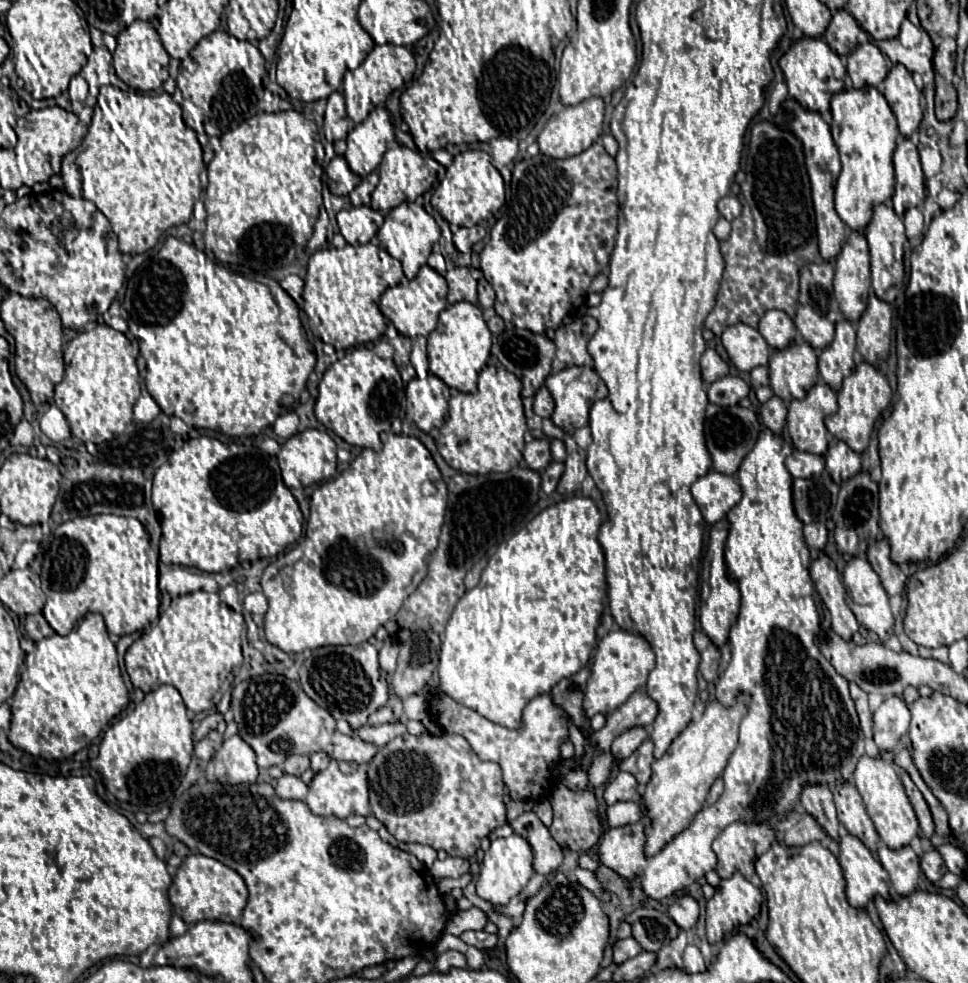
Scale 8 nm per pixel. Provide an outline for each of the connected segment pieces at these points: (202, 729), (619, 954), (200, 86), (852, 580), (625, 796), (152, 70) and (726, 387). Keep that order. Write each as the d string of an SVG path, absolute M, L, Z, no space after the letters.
M208 714L202 722L200 722L200 726L198 726L198 730L194 732L194 740L200 740L200 738L204 738L210 730L214 730L216 728L216 724L222 720L222 714Z
M626 938L626 940L618 940L614 944L614 962L622 964L628 958L634 958L642 948L638 946L638 942L634 938Z
M216 30L214 34L202 38L202 42L198 42L198 46L190 52L190 58L198 62L198 68L188 72L182 66L176 84L183 96L181 107L184 122L196 132L199 143L205 147L209 140L205 124L210 136L222 136L256 114L258 100L264 90L262 77L265 73L265 59L249 41L236 40L224 30Z
M852 556L846 562L846 566L844 566L842 584L844 584L844 590L846 590L846 604L854 612L856 620L860 622L860 626L864 626L866 630L874 632L882 642L886 642L888 640L888 632L894 626L894 616L890 612L888 594L886 594L886 590L882 590L882 582L880 582L878 574L874 574L872 566L866 560L860 560L858 556Z
M620 772L614 780L606 784L604 790L604 802L606 804L616 804L620 800L634 800L638 794L638 784L636 778L628 772Z
M134 22L126 30L118 34L118 46L114 50L114 70L120 80L124 80L128 86L138 90L154 90L160 88L168 80L168 62L170 56L166 54L158 32L150 22Z
M724 376L708 386L708 400L718 406L734 406L748 396L748 384L738 376Z

